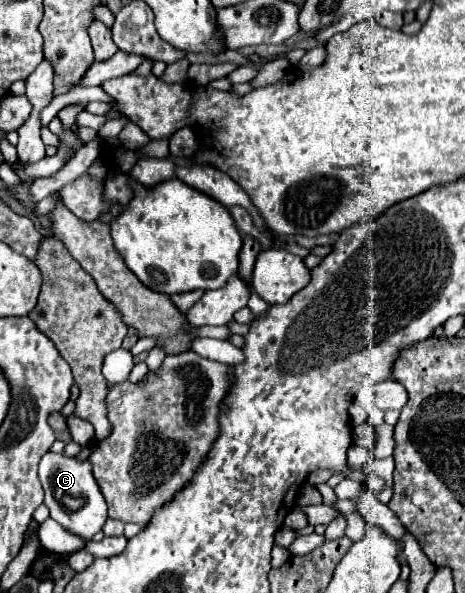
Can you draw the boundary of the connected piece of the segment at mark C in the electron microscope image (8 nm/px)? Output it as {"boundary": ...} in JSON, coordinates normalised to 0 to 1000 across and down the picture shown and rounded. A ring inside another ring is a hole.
{"boundary":[[[101,762],[84,779],[84,806],[97,823],[97,853],[110,860],[110,874],[123,877],[153,901],[196,911],[230,880],[230,850],[196,799],[196,782],[166,779],[135,766]],[[157,847],[157,850],[153,850]]]}

